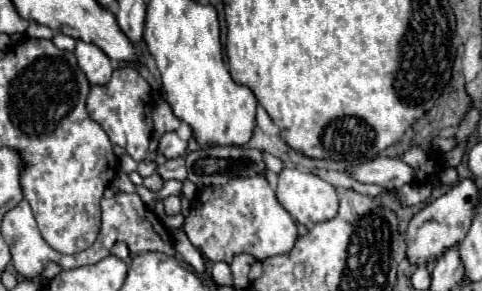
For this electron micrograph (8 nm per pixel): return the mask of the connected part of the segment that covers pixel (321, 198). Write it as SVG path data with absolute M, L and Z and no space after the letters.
M283 167L279 173L277 199L303 225L333 219L339 209L337 191L331 183L291 167Z

